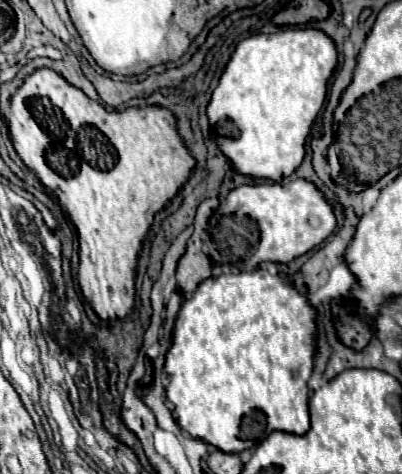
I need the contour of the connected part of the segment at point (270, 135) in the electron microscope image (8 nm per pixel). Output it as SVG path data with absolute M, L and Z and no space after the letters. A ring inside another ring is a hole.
M287 29L273 35L253 35L243 39L231 55L219 85L207 107L211 125L223 125L231 121L239 129L239 137L215 137L221 151L229 157L237 173L281 181L289 177L305 159L305 141L315 123L325 99L327 81L337 65L337 47L333 39L321 29Z

